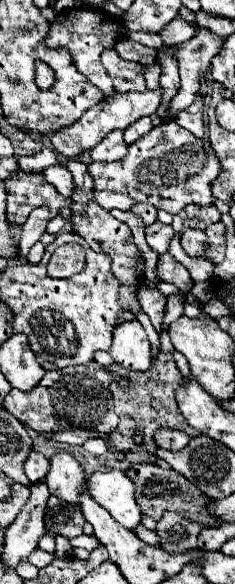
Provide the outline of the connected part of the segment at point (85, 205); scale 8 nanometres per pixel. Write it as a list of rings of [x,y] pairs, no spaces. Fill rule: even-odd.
[[[69,159],[69,161],[65,163],[65,167],[71,171],[71,175],[73,175],[75,183],[77,183],[77,193],[71,197],[71,199],[75,201],[75,205],[73,205],[73,217],[71,217],[73,231],[79,233],[79,235],[83,235],[91,249],[103,251],[103,253],[111,255],[115,277],[117,277],[125,287],[131,287],[131,289],[127,289],[127,293],[123,293],[123,299],[121,299],[123,305],[125,305],[125,309],[127,309],[127,311],[133,311],[133,313],[141,311],[141,305],[139,305],[137,295],[135,295],[137,289],[139,289],[139,285],[141,285],[141,279],[135,279],[135,271],[133,271],[133,269],[135,269],[137,247],[135,247],[135,243],[133,243],[133,233],[131,233],[129,225],[123,223],[123,221],[117,221],[115,217],[111,217],[105,209],[101,209],[101,207],[89,197],[89,195],[91,195],[91,189],[93,189],[93,179],[91,179],[91,175],[89,175],[85,163],[75,161],[75,159]]]

